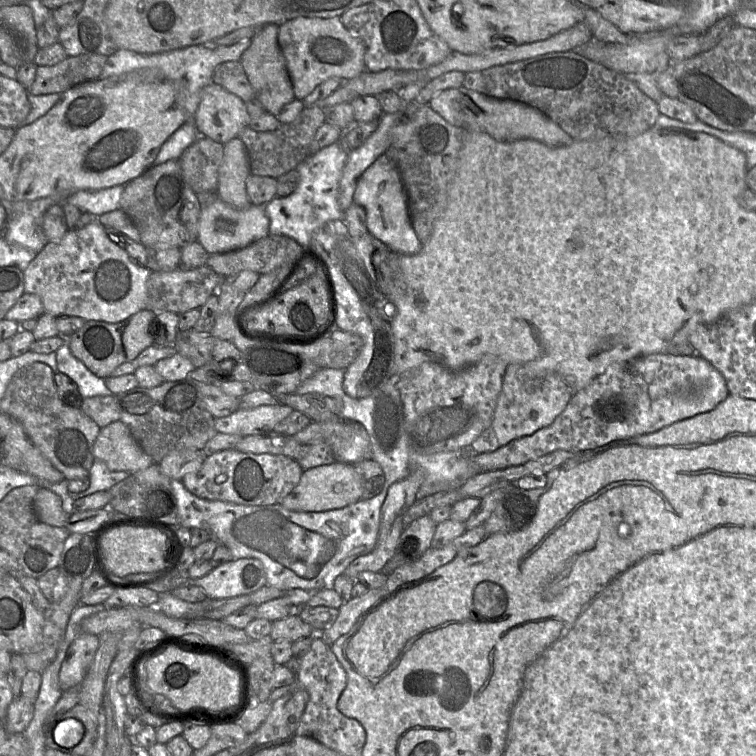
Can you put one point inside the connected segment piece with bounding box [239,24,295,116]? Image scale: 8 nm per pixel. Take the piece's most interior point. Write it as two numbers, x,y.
264,63

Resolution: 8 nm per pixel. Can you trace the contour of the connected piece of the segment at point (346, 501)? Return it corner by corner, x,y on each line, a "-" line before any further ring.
335,462
305,470
300,482
287,495
281,505
296,512
324,512
344,508
361,499
362,480
353,464

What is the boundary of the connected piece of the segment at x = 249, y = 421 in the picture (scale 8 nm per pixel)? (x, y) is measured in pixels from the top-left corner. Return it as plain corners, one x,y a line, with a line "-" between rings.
281,403
238,409
228,416
216,418
215,429
218,433
241,437
270,432
293,411
292,407

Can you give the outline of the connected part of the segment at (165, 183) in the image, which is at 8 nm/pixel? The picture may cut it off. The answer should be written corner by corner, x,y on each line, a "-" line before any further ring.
169,160
151,166
139,177
124,185
119,202
119,209
132,220
140,234
140,242
148,248
164,249
169,247
184,248
198,240
198,220
201,206
197,194
187,183
177,160

